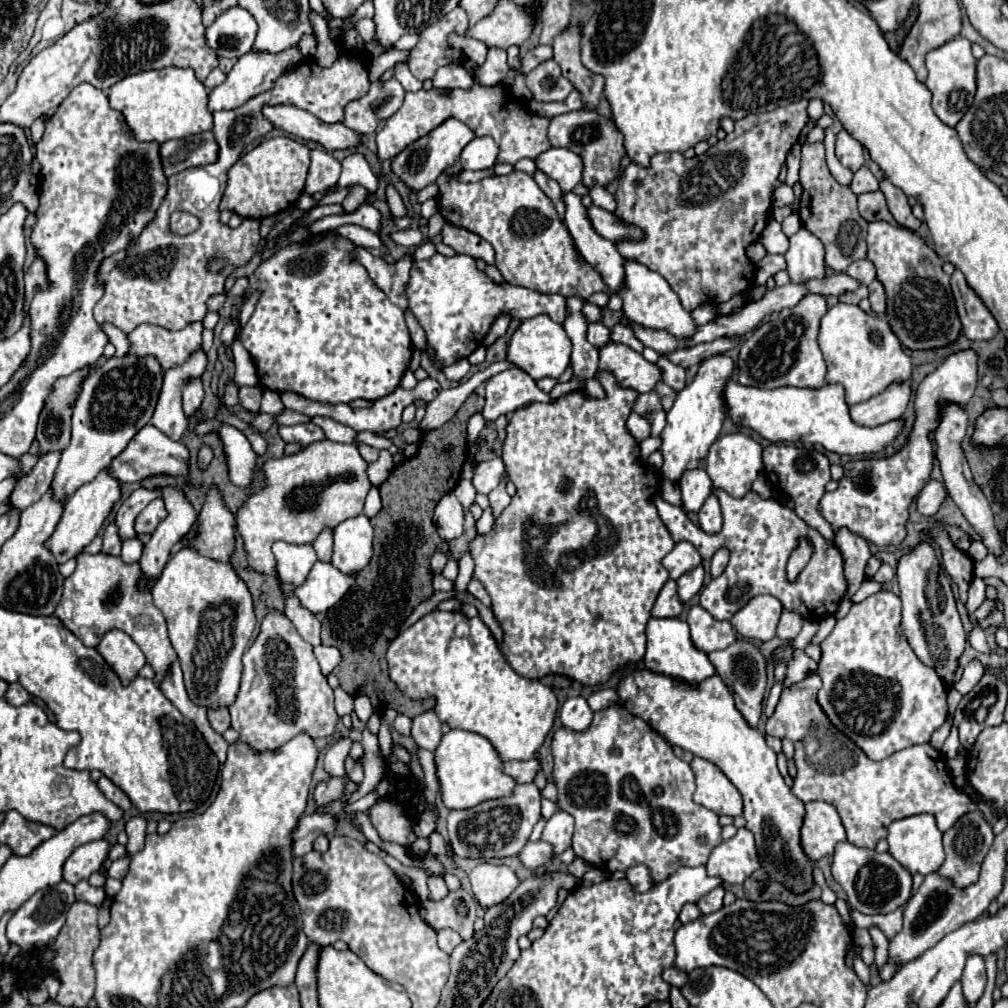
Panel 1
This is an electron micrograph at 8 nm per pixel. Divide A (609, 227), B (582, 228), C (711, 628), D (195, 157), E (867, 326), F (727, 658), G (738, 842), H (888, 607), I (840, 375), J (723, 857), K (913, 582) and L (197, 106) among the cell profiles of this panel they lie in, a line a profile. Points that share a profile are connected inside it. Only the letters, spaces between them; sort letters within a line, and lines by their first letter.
A
B
C
D
E I
F
G J
H
K
L

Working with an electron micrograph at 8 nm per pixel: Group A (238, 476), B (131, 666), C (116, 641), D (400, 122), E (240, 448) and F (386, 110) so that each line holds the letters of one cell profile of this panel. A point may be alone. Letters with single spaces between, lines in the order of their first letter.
A E
B C
D
F

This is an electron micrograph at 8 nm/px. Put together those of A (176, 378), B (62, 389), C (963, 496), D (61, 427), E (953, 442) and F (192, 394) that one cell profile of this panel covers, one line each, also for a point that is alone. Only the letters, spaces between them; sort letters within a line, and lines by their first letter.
A
B D
C E
F

